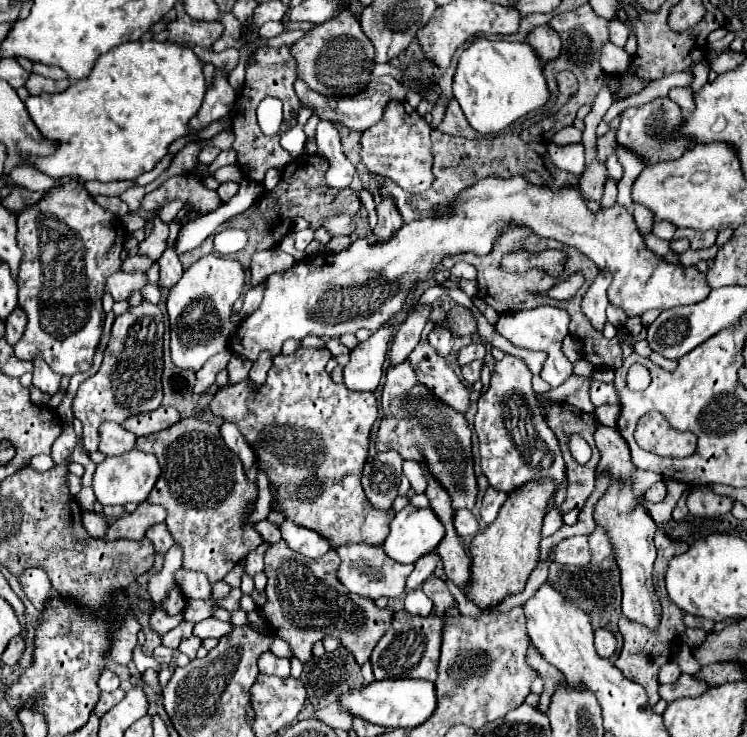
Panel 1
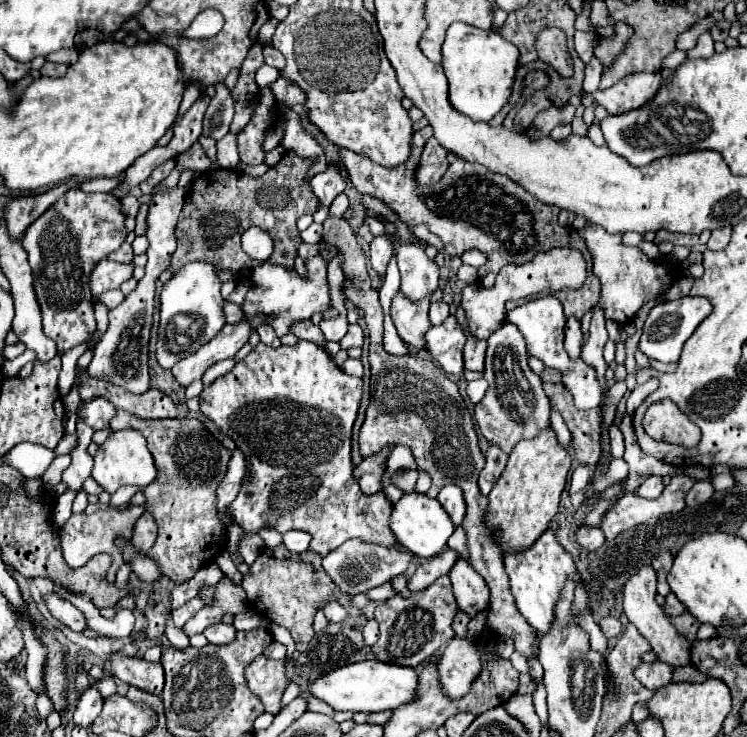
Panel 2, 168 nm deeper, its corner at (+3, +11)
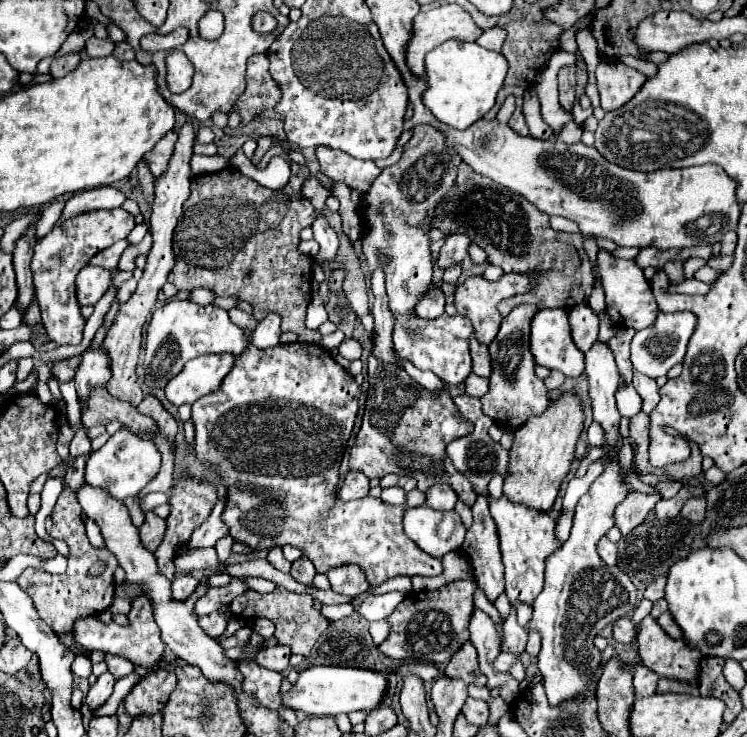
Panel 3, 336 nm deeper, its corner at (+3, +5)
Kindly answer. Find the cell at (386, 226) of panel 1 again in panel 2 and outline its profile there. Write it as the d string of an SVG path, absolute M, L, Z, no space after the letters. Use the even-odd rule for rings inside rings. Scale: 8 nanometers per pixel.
M381 234L381 236L373 236L371 240L371 252L369 252L369 260L371 266L379 272L379 276L385 274L387 262L393 256L393 246L391 246L391 234Z

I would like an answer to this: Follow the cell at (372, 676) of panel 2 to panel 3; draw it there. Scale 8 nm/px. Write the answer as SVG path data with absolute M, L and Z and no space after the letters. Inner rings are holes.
M309 666L299 672L299 678L287 692L281 694L283 706L309 716L337 716L353 710L375 710L387 690L387 678L381 672L341 666Z

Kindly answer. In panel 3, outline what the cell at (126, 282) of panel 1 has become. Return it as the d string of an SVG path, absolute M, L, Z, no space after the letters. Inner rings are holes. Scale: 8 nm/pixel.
M85 266L75 280L79 306L95 306L111 284L111 272L99 266Z

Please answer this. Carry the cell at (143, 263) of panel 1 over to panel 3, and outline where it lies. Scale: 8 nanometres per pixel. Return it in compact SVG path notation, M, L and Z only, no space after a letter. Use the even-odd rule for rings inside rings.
M119 240L113 246L109 246L107 250L101 250L99 254L95 254L95 258L91 258L89 264L113 270L113 268L117 268L117 262L119 262L119 258L127 246L129 246L129 240Z

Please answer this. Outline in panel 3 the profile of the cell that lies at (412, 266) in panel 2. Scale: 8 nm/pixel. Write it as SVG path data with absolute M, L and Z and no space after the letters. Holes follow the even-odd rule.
M451 234L445 240L445 246L441 248L441 254L437 258L441 268L453 266L455 262L461 262L467 256L467 248L471 244L471 238L467 238L467 234Z

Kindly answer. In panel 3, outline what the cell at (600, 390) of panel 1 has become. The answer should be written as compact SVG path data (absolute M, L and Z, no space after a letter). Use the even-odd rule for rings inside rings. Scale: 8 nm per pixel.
M708 265L703 266L694 274L694 278L705 282L707 284L712 284L719 276L720 271L709 267Z

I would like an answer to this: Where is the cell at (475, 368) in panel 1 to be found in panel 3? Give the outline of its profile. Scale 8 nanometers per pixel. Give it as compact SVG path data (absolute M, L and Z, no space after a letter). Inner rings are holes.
M471 336L471 358L473 358L473 372L477 376L489 378L491 376L491 356L485 344L479 344L475 336Z

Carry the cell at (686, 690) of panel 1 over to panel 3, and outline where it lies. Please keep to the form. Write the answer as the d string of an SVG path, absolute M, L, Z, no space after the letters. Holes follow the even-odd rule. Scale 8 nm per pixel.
M643 664L635 666L633 670L633 688L635 688L635 696L637 698L645 698L645 696L653 696L655 688L657 688L657 680L659 676L651 670L647 670Z

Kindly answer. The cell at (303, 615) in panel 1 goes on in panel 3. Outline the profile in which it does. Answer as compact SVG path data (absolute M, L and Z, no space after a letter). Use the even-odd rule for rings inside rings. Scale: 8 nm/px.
M277 588L271 594L253 594L247 592L231 602L231 612L237 616L251 616L251 618L269 618L275 622L275 638L279 644L287 644L293 654L309 656L311 648L319 640L319 636L327 628L327 620L313 608L313 598L309 594L295 594L283 588Z

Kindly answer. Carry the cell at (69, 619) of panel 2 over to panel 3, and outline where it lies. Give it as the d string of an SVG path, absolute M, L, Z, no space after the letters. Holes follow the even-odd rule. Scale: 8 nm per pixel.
M135 598L133 600L133 610L127 614L129 624L127 626L117 626L115 622L103 624L99 622L95 616L91 618L79 618L79 622L75 622L73 628L73 636L75 642L89 648L89 650L101 650L105 654L115 654L115 656L123 656L127 660L131 660L135 666L143 666L149 672L157 670L161 660L163 660L163 650L165 650L165 642L161 640L159 634L159 626L153 618L153 610L151 610L151 598Z

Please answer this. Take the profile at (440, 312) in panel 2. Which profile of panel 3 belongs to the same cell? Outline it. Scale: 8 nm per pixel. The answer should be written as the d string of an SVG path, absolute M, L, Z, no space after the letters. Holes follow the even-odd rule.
M431 284L415 304L415 314L421 318L437 318L445 312L443 308L445 308L445 294L437 284Z

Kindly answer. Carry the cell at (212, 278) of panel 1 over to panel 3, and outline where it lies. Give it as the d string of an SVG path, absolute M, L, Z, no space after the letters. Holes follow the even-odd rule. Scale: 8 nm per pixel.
M173 298L169 304L161 306L159 310L155 310L151 322L149 322L149 328L147 328L147 346L145 346L145 366L151 364L153 356L157 354L157 350L163 346L163 344L175 344L177 346L177 358L173 360L171 364L171 370L165 374L165 378L155 378L153 372L149 370L145 374L145 384L155 390L155 388L165 388L165 384L177 376L185 362L191 360L191 358L197 358L197 356L203 356L203 354L209 354L209 352L231 352L231 354L241 354L249 342L251 342L251 336L235 326L227 314L227 310L223 308L217 308L217 306L197 306L197 304L191 304L189 300L177 300Z

